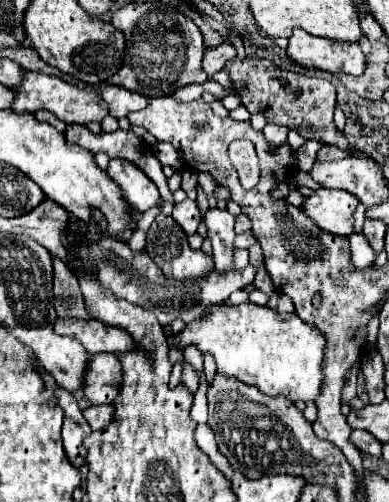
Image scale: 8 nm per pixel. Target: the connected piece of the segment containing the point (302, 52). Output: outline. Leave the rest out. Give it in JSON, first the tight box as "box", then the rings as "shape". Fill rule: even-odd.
{"box":[288,29,366,77],"shape":[[[296,29],[288,41],[288,57],[306,69],[346,73],[354,77],[366,71],[366,57],[358,43],[354,45],[314,37],[308,35],[304,29]]]}

